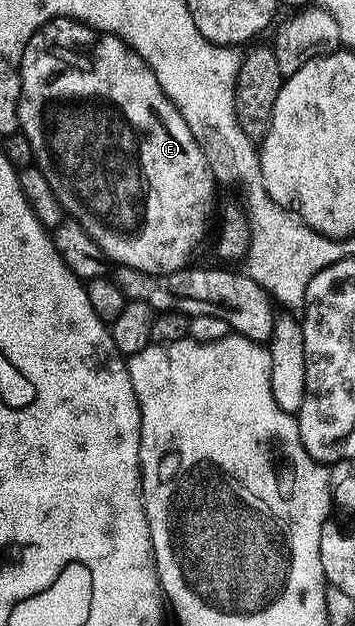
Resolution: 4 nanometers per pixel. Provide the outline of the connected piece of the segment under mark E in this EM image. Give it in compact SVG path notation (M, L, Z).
M53 19L48 21L28 41L24 49L24 57L20 64L22 73L22 88L20 89L20 109L18 110L18 126L21 134L28 137L32 144L34 161L38 168L48 177L48 185L52 185L52 193L60 197L63 212L69 218L75 219L104 249L104 253L115 264L132 269L140 269L144 273L153 275L167 275L173 271L180 271L191 262L190 253L194 243L198 242L206 233L206 222L214 211L214 187L216 180L196 137L192 137L192 129L180 117L176 105L160 89L160 81L156 81L156 73L117 35L110 35L107 31L96 31L86 23L76 19Z

